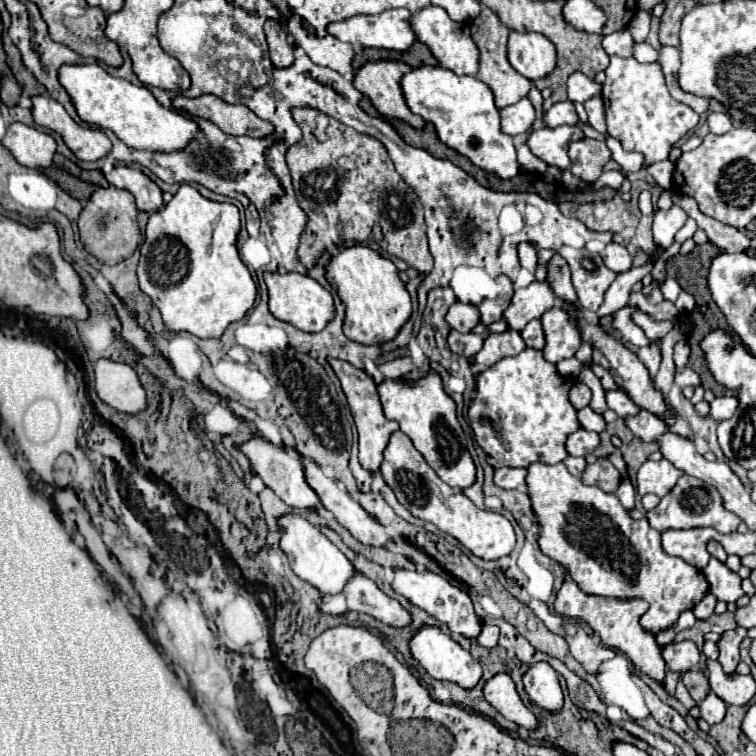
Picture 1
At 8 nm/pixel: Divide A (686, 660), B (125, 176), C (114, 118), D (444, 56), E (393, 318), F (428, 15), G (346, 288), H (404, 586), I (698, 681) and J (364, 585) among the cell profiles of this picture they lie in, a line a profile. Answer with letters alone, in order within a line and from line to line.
A
B
C
D F
E G
H
I
J

